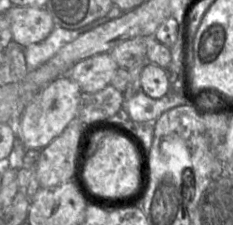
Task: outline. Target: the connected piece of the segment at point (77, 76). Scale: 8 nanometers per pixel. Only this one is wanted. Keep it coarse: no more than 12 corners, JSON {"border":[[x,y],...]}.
{"border":[[109,53],[74,64],[66,75],[82,93],[110,85],[118,68]]}

